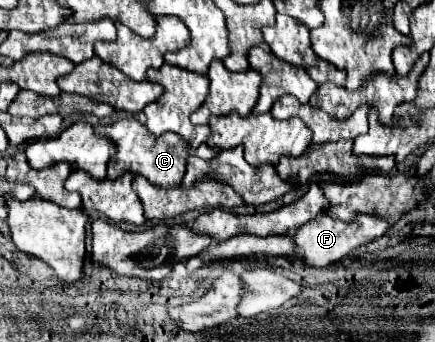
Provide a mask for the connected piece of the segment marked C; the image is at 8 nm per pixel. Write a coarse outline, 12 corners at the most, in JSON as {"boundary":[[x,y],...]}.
{"boundary":[[138,119],[96,125],[116,143],[108,179],[126,171],[176,187],[188,155],[208,161],[218,147],[154,137]]}

